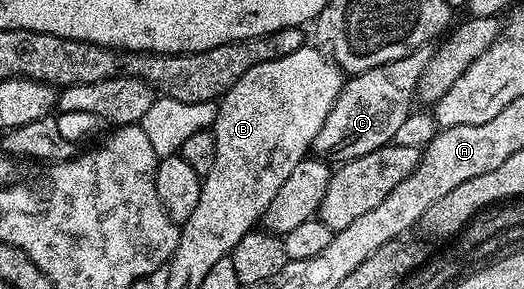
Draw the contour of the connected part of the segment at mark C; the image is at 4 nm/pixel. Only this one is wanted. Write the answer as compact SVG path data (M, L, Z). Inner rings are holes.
M424 46L407 57L399 57L399 61L387 61L350 74L335 105L331 105L331 113L327 113L327 121L323 121L323 129L319 129L312 150L318 156L334 155L341 161L363 157L363 153L371 153L392 143L395 132L414 110L413 99L415 103L419 77L423 77L423 69L427 69L430 54L430 48Z

